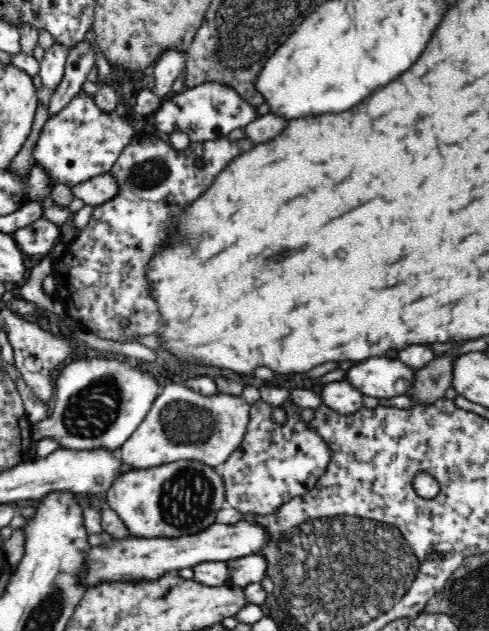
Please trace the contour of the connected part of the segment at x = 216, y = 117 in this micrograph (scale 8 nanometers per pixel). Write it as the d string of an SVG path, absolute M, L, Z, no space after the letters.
M206 82L192 89L184 88L174 97L164 100L154 113L153 125L162 133L182 132L191 142L204 142L227 138L230 132L246 128L258 117L257 107L244 101L236 90L216 82Z

